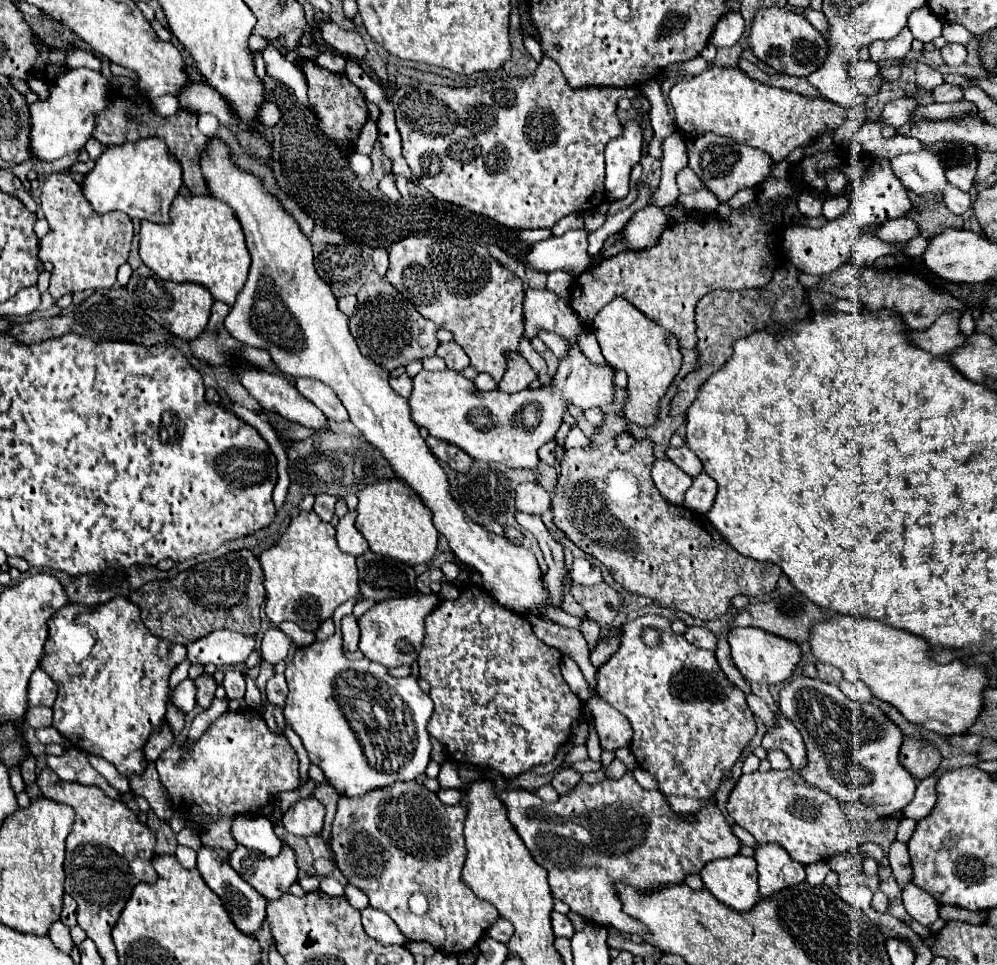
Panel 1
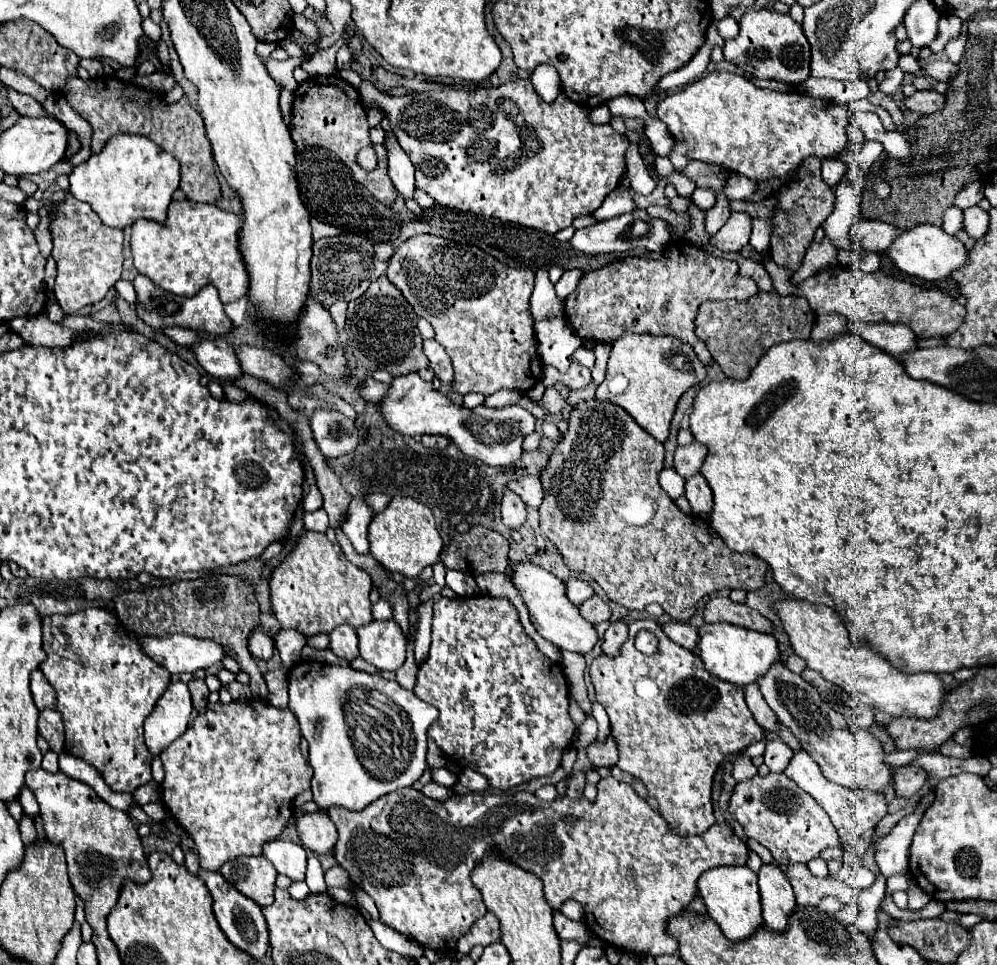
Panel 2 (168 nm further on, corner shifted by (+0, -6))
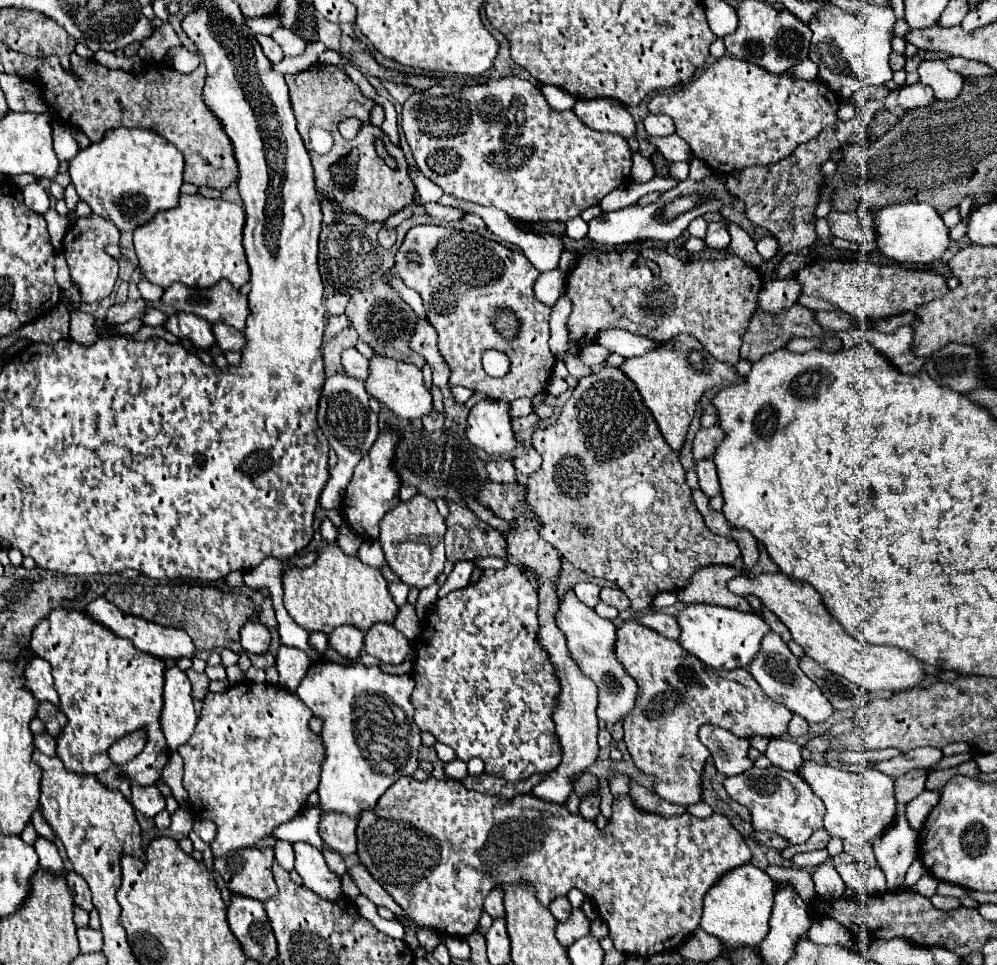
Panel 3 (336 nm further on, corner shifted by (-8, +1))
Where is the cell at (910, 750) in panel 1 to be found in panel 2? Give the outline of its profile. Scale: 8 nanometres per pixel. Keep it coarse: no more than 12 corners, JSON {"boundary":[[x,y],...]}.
{"boundary":[[901,766],[893,774],[895,794],[915,796],[927,782],[927,772]]}

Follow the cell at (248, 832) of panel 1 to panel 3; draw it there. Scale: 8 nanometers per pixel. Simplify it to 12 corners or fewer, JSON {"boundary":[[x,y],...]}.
{"boundary":[[293,843],[295,871],[323,899],[343,895],[341,879],[309,843]]}

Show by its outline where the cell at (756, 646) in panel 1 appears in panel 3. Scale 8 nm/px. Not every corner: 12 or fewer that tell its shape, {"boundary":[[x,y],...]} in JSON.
{"boundary":[[717,605],[677,615],[679,643],[705,665],[747,669],[771,633]]}

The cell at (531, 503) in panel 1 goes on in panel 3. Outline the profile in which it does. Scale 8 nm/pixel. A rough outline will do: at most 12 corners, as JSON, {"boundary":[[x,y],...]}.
{"boundary":[[535,449],[515,457],[517,471],[529,477],[539,471],[541,455]]}

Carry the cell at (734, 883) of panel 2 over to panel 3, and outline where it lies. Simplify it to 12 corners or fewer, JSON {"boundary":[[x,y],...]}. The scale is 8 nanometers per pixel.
{"boundary":[[753,863],[707,891],[701,927],[725,947],[769,933],[775,883]]}

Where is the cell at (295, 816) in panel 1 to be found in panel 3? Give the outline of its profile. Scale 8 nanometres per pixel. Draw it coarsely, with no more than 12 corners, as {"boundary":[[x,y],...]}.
{"boundary":[[327,811],[319,835],[339,855],[355,853],[357,819]]}

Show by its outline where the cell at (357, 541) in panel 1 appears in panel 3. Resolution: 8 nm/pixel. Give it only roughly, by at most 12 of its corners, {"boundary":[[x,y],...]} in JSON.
{"boundary":[[395,433],[363,457],[343,499],[345,523],[363,539],[399,503],[391,471]]}

